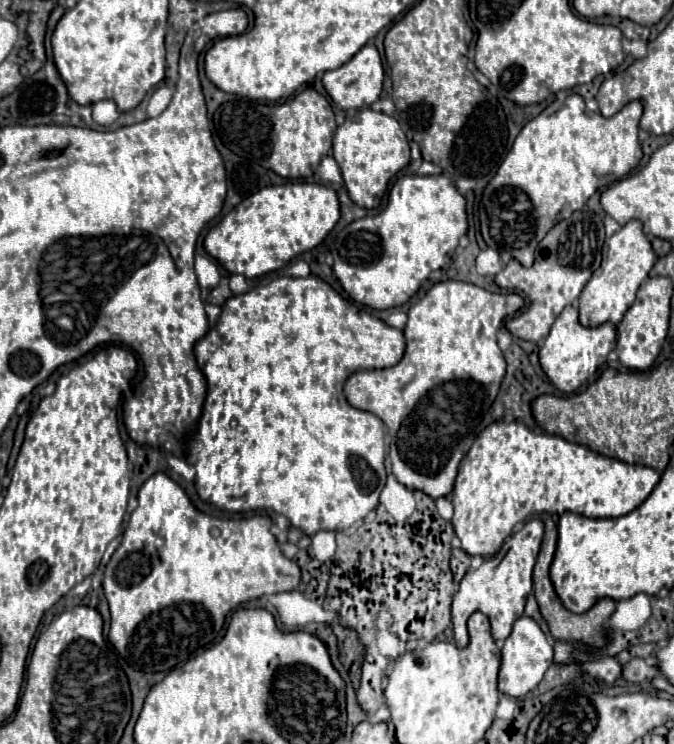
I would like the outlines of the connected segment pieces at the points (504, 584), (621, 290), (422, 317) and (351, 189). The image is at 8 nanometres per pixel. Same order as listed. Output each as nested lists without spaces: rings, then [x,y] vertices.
[[[540,519],[526,521],[508,539],[510,549],[498,565],[488,565],[488,561],[484,561],[476,571],[468,571],[462,577],[460,589],[456,591],[452,603],[452,627],[454,627],[454,641],[458,647],[466,647],[469,643],[466,624],[468,617],[474,611],[480,611],[490,617],[494,641],[504,641],[510,635],[514,621],[524,615],[527,598],[533,589],[533,569],[540,551],[542,535],[544,535],[544,523]]]
[[[628,221],[618,233],[606,239],[606,257],[602,259],[600,269],[592,275],[592,279],[586,283],[586,287],[580,293],[578,309],[580,309],[580,323],[584,327],[598,327],[606,321],[618,325],[628,311],[628,307],[634,303],[636,291],[642,285],[642,281],[648,277],[652,265],[656,263],[656,253],[652,251],[652,245],[648,237],[642,231],[640,221]]]
[[[440,281],[408,311],[408,323],[404,327],[406,353],[402,361],[388,369],[356,371],[346,381],[344,395],[348,403],[378,415],[390,429],[392,451],[400,457],[400,461],[392,461],[392,473],[410,491],[422,491],[432,501],[452,491],[464,451],[474,441],[476,427],[492,407],[506,374],[506,361],[496,343],[496,331],[502,327],[505,316],[514,315],[523,305],[523,299],[514,292],[486,291],[464,281]]]
[[[370,107],[346,117],[346,121],[336,129],[332,139],[332,155],[342,171],[350,199],[364,209],[378,207],[388,189],[388,181],[410,163],[410,147],[400,123],[394,117]]]

